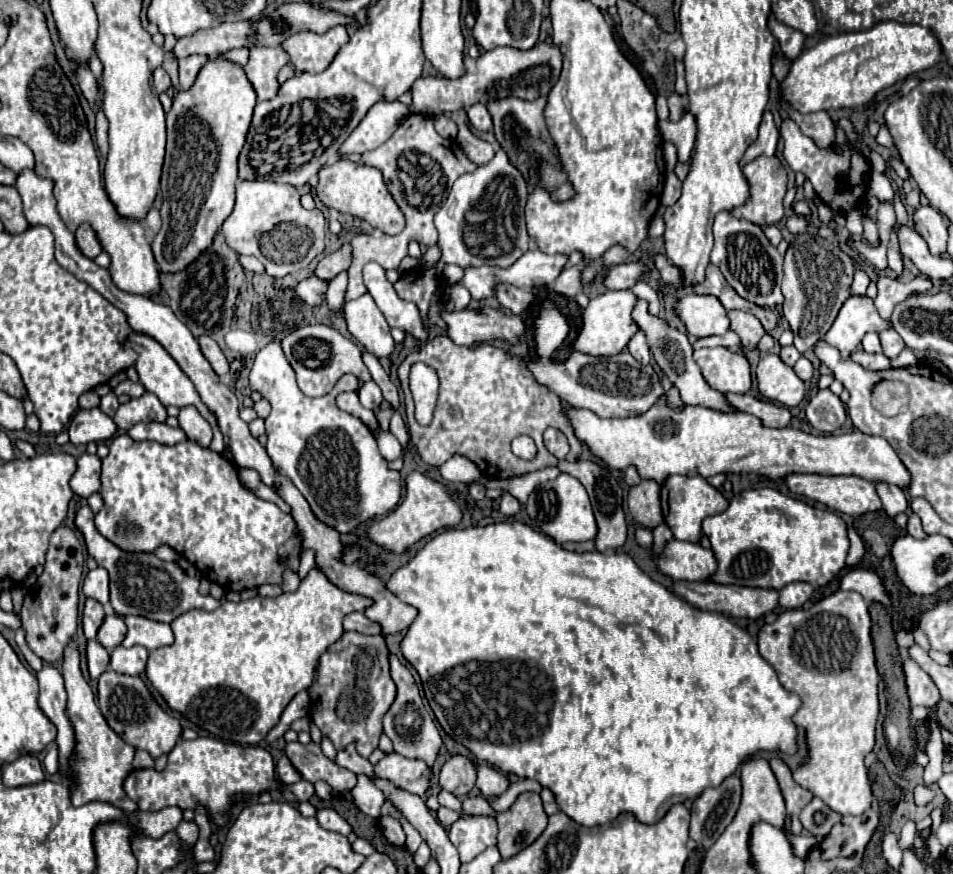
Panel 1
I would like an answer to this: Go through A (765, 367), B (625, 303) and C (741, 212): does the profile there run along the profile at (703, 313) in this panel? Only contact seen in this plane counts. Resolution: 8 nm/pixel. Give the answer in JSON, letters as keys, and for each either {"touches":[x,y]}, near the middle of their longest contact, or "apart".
{"A":"apart","B":"apart","C":"apart"}

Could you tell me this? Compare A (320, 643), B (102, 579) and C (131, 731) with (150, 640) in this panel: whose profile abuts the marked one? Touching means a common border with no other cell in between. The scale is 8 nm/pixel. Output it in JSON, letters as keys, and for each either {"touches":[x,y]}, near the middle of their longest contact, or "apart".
{"A":{"touches":[170,643]},"B":"apart","C":"apart"}

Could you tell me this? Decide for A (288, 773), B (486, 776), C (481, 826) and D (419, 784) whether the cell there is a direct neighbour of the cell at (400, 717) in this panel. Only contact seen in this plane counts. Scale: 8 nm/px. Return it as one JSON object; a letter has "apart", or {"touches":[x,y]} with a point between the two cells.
{"A":"apart","B":"apart","C":"apart","D":{"touches":[414,758]}}

